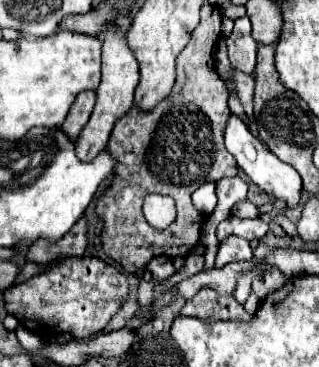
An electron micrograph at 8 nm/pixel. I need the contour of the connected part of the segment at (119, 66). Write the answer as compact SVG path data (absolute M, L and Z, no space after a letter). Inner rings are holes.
M108 24L102 32L102 40L104 40L104 46L102 46L102 82L96 90L96 106L94 106L94 112L92 112L88 124L84 126L80 136L76 138L76 156L84 162L94 160L100 154L100 150L106 148L116 120L132 108L134 88L138 84L138 62L134 58L132 50L128 48L124 36L112 24Z

